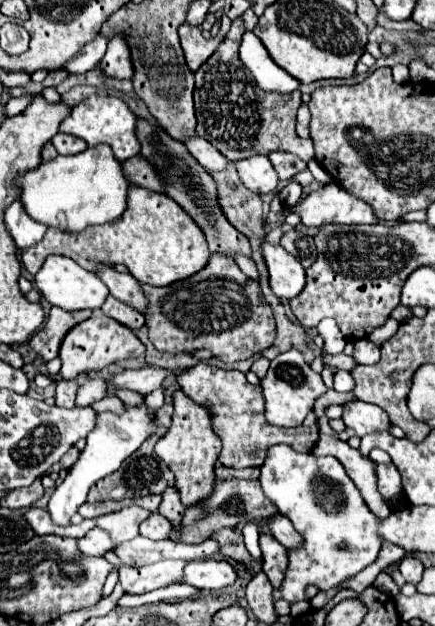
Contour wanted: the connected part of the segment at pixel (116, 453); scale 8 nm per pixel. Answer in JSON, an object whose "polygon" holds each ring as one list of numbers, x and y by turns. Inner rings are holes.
{"polygon":[[147,405,143,407,127,407,127,411,123,415,115,415,115,413,99,413,97,419,97,427,87,435,87,445,81,451,77,463,69,469,65,481,53,491,47,511,53,519,53,523,57,525,71,525,71,515,77,513,77,509,85,503,87,491,91,489,91,485,95,485,99,479,107,477,109,473,117,471,119,465,133,453,139,449,139,445,153,435,155,425,153,425,155,415,147,409]]}

